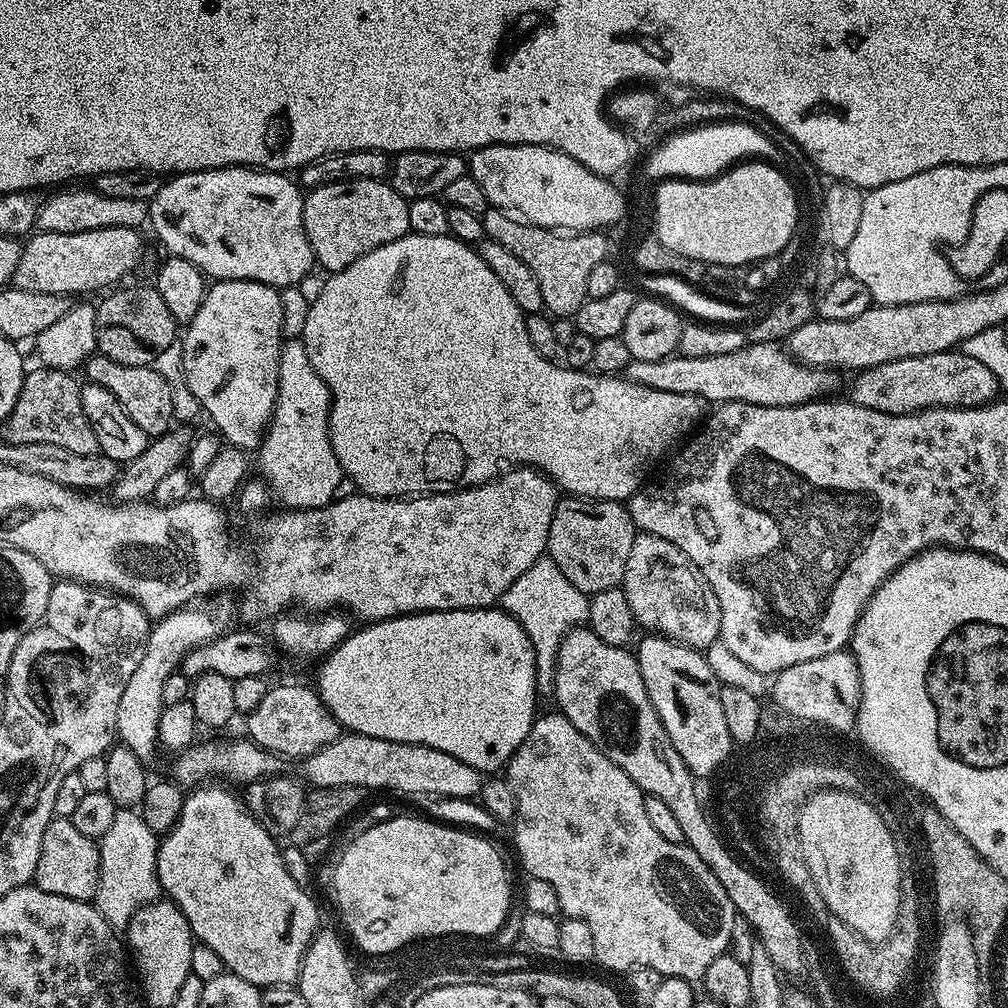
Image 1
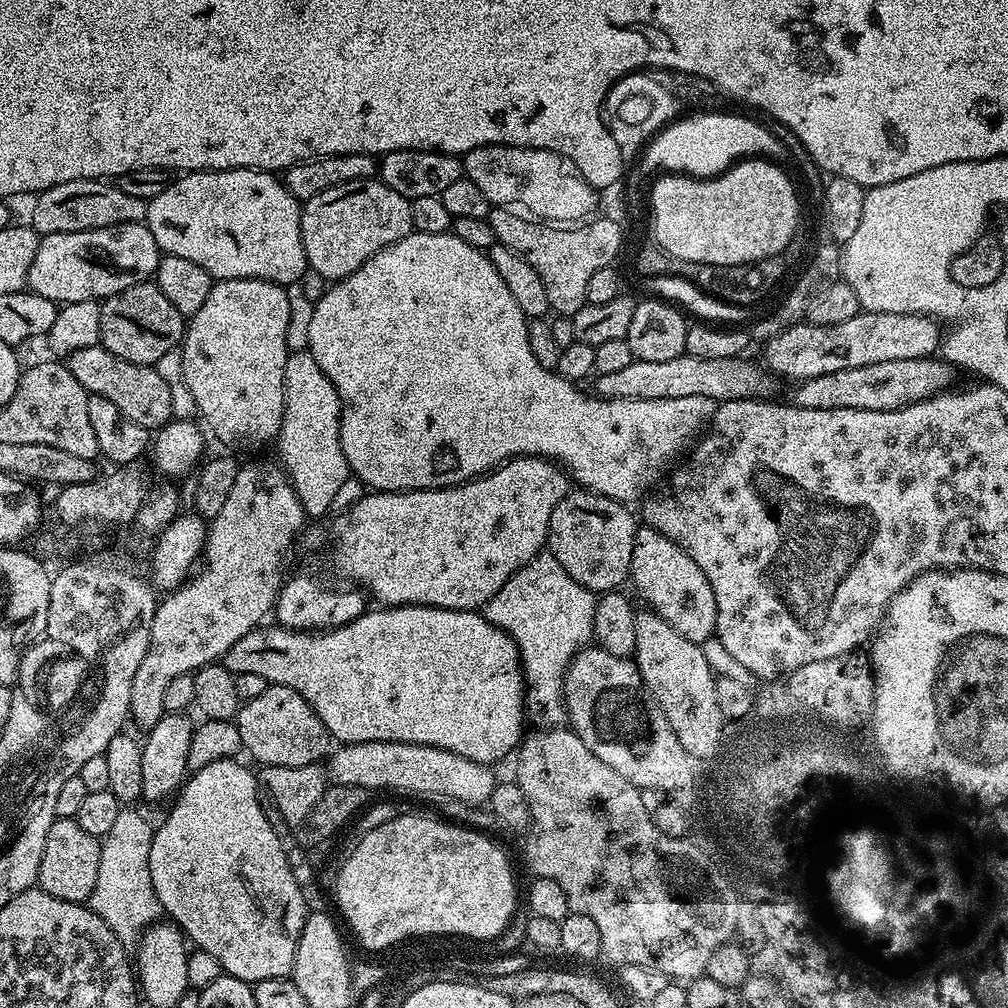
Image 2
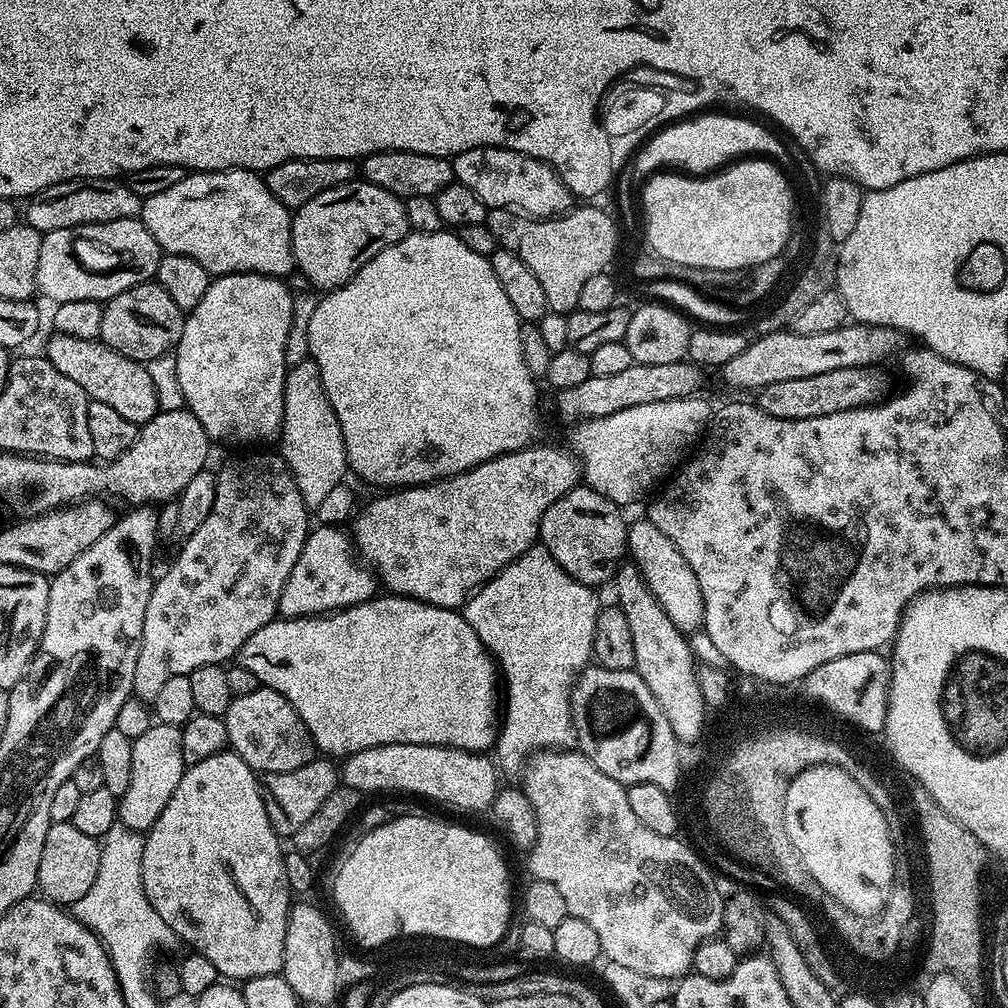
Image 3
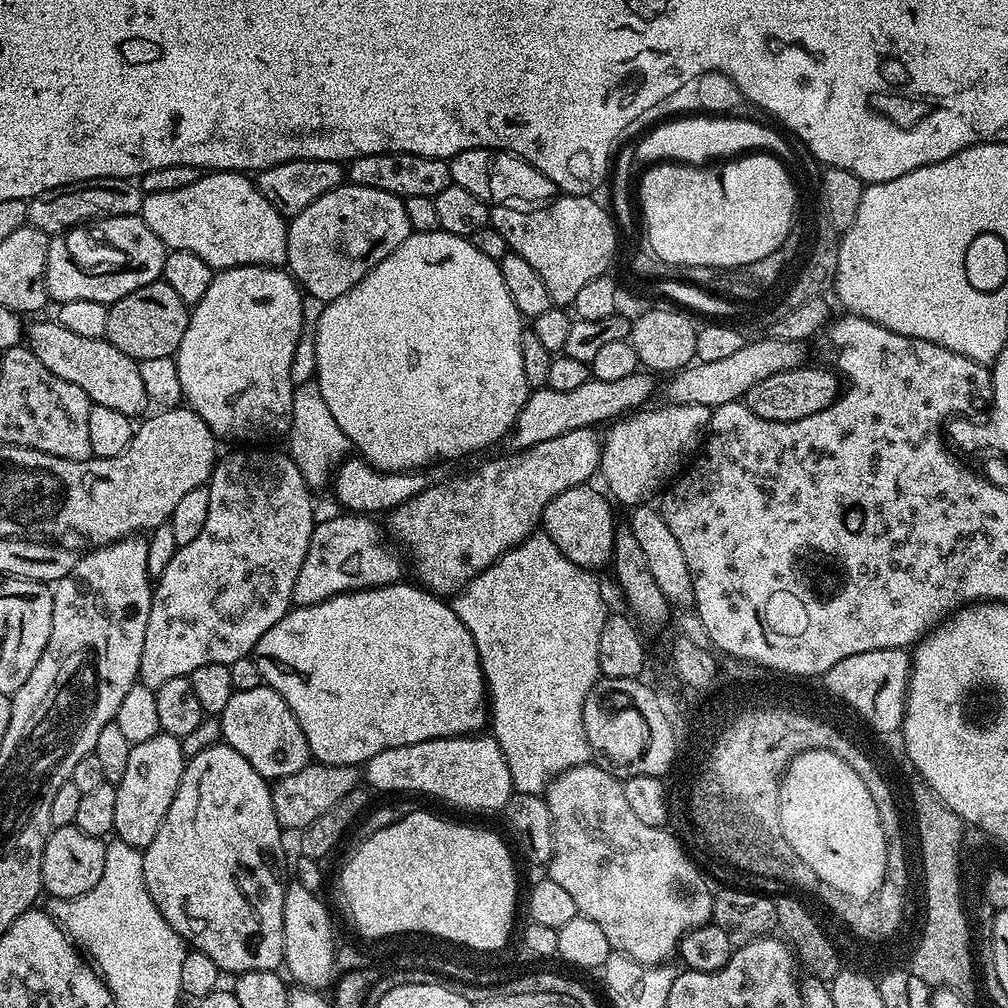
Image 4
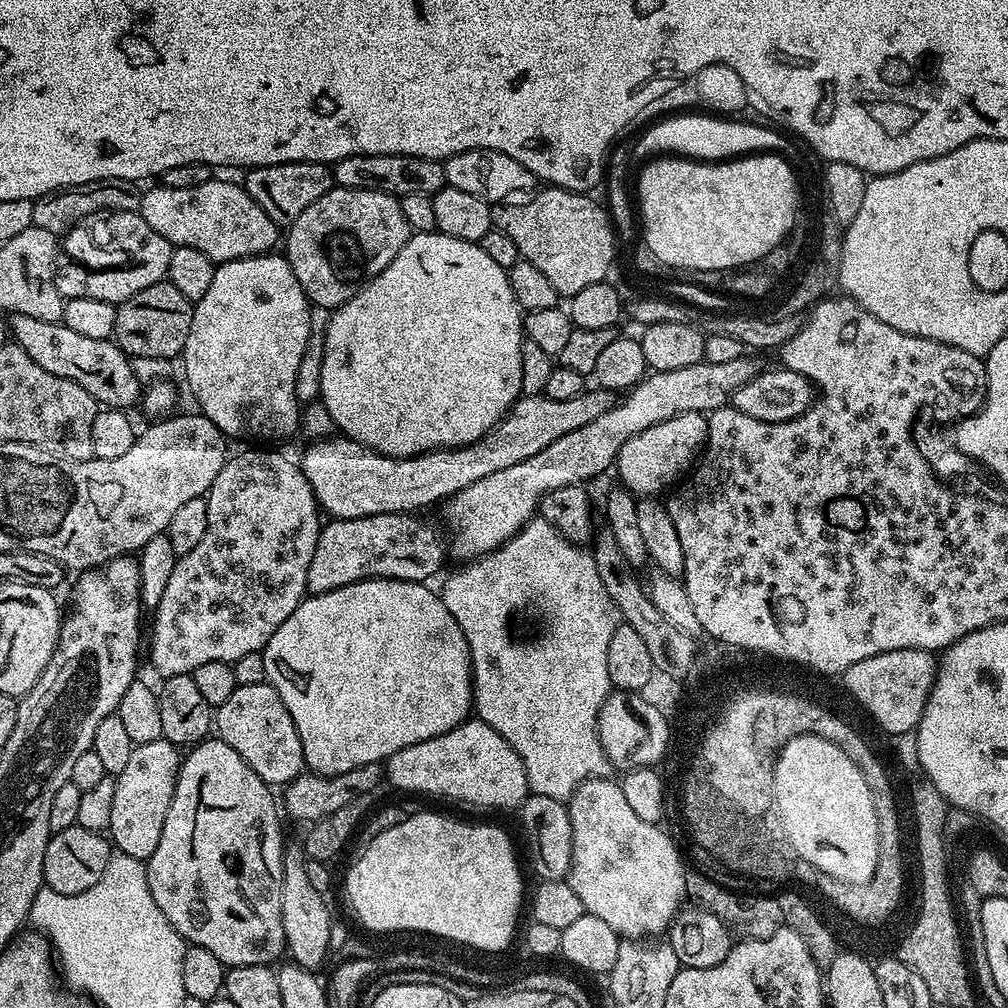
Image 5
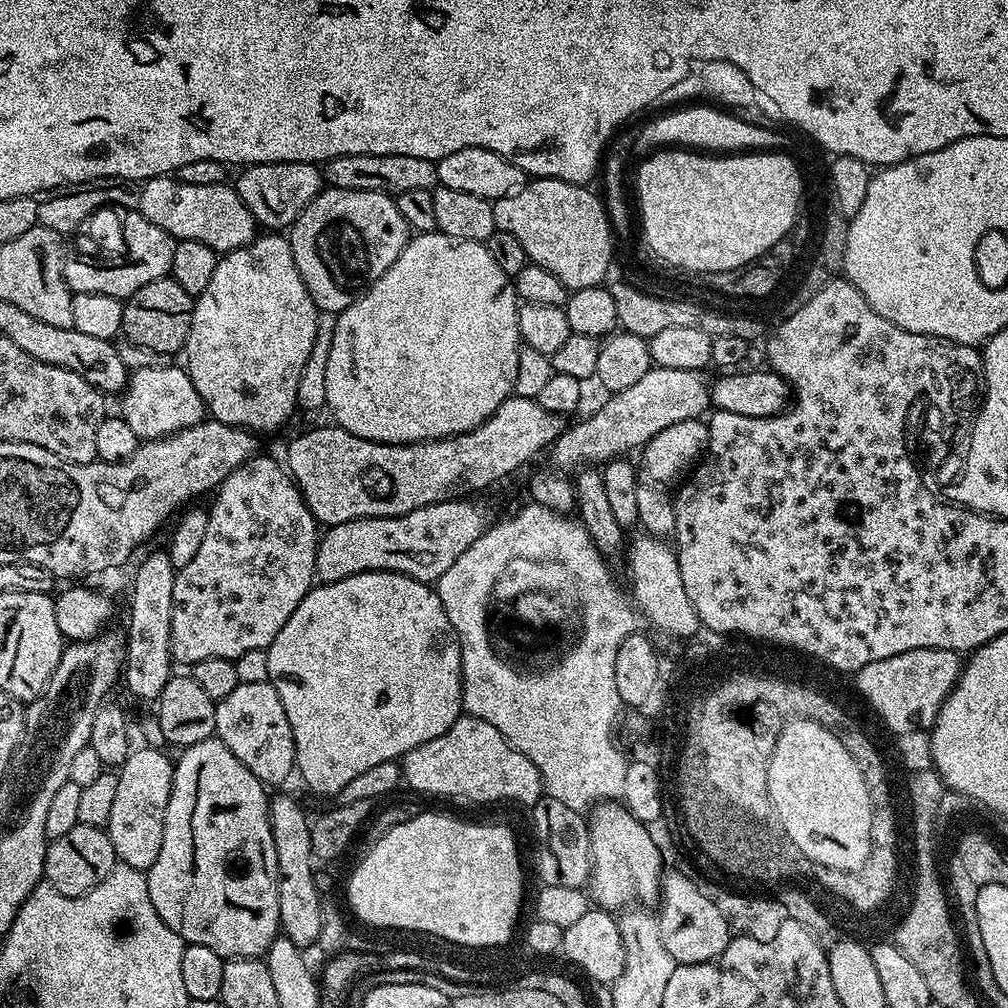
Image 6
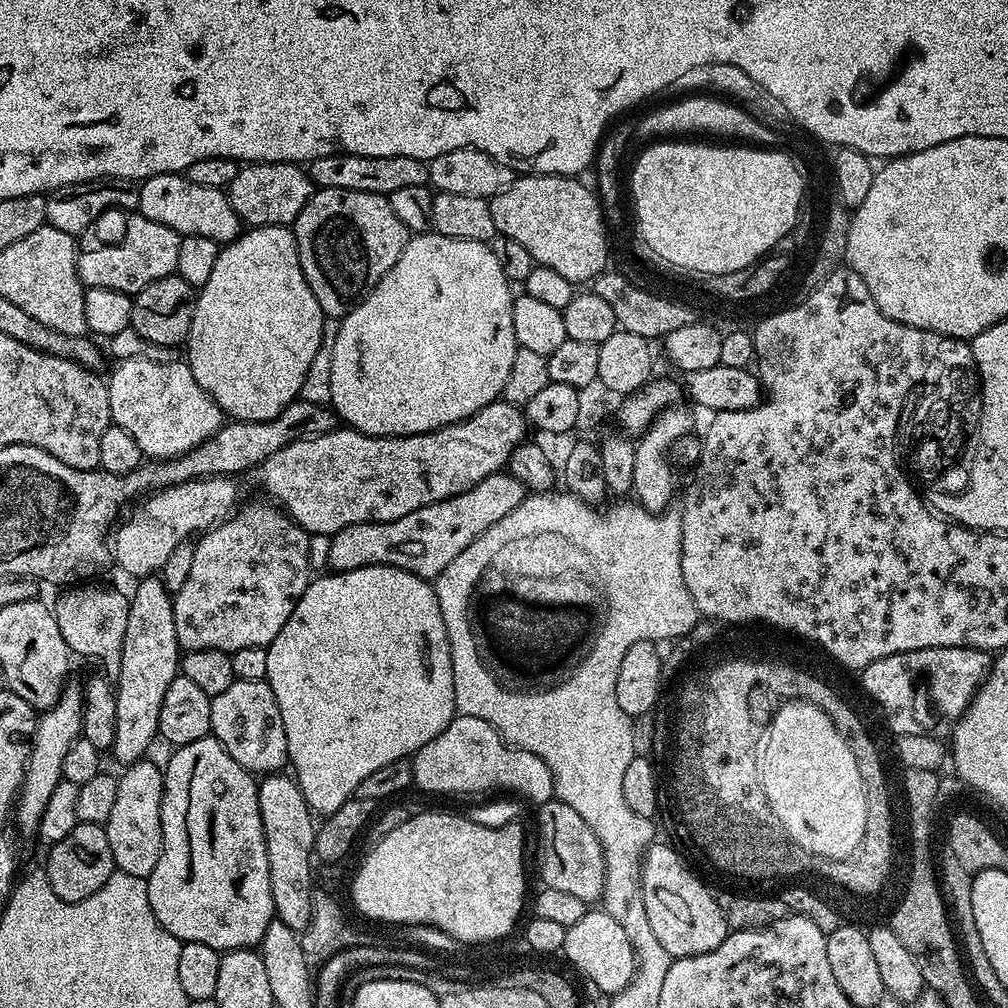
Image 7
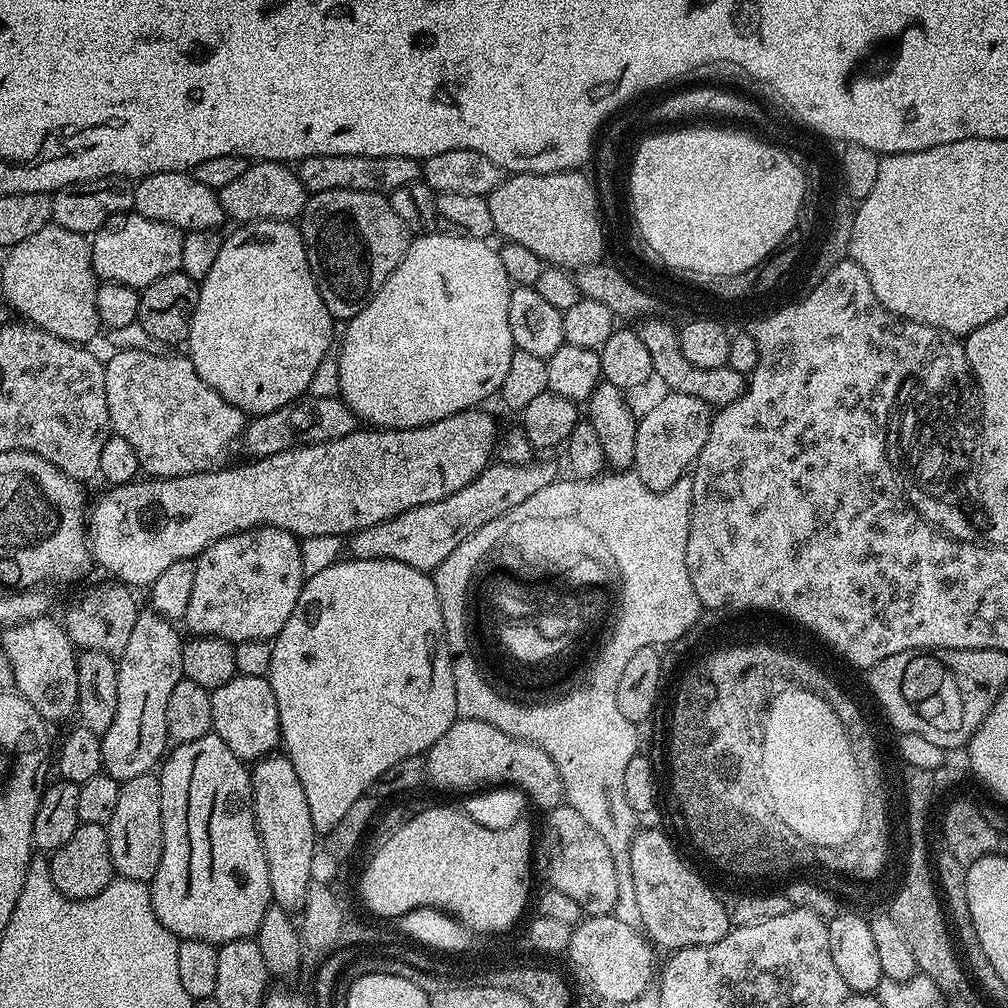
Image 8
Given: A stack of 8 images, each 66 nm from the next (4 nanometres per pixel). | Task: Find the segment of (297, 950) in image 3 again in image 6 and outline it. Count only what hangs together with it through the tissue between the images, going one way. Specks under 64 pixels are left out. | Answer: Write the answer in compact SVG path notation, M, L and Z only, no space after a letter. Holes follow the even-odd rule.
M273 795L268 805L268 817L274 834L274 850L278 854L280 926L283 935L288 936L301 950L304 950L321 939L326 913L323 904L325 901L316 885L317 871L312 868L314 857L310 842L312 833L310 816L304 813L303 806L294 797Z

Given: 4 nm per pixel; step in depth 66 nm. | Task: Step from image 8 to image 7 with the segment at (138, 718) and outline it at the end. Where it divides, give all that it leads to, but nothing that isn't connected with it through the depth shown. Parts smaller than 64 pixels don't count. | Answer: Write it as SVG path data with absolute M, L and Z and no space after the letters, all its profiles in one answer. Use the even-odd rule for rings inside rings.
M156 574L137 579L135 584L136 589L130 592L129 618L121 650L121 672L116 684L118 726L110 749L110 755L120 766L134 764L149 755L148 747L160 731L162 698L166 698L166 689L180 672L182 659L178 630L174 630L173 593Z

